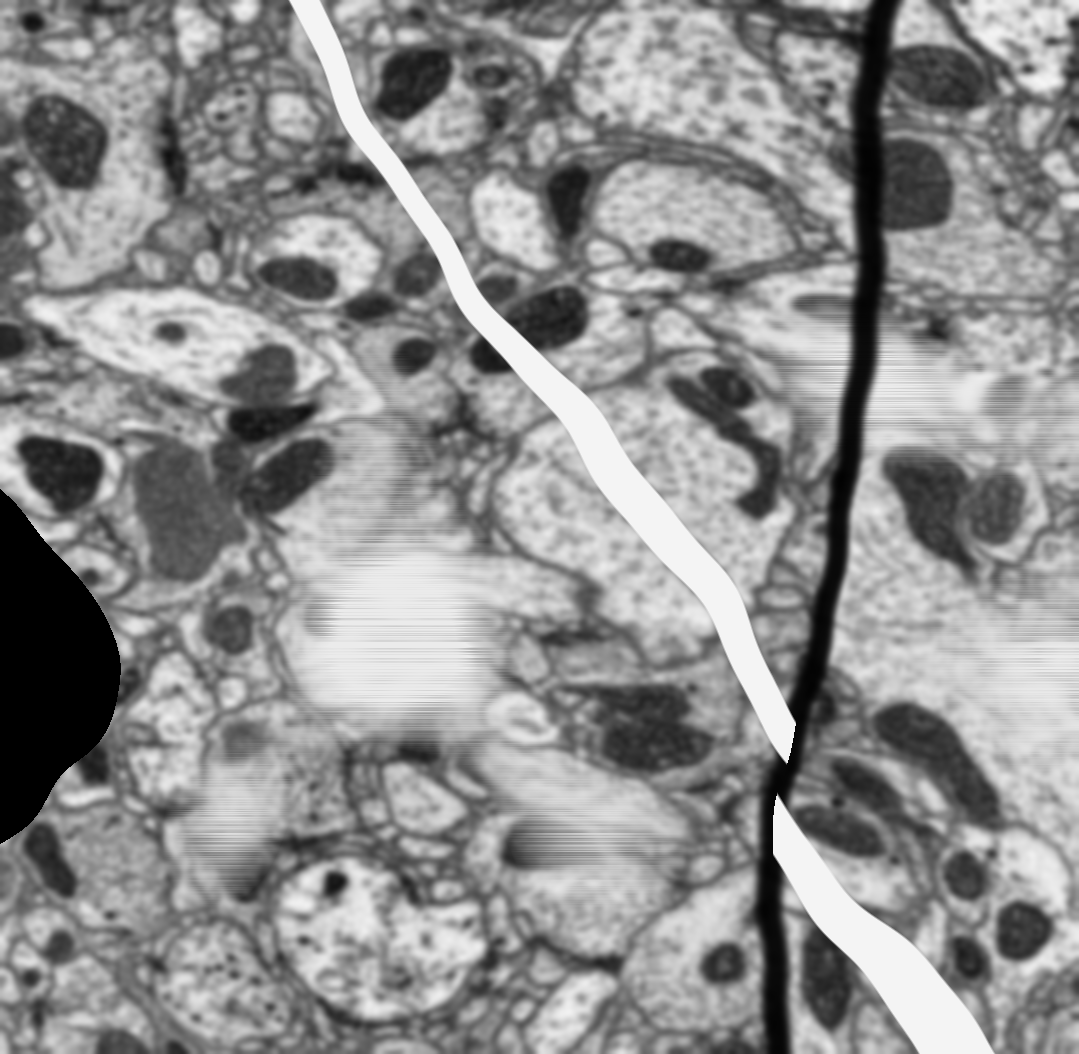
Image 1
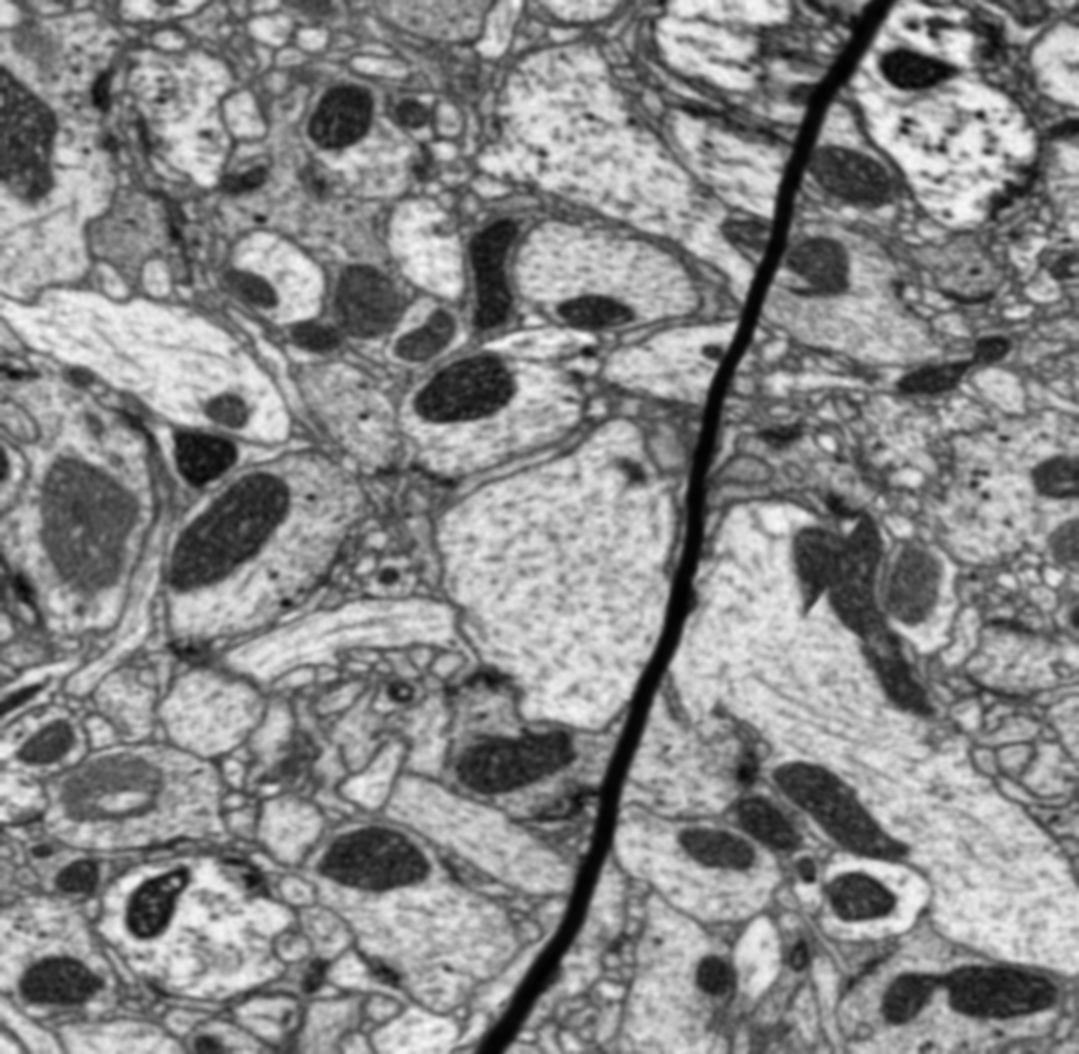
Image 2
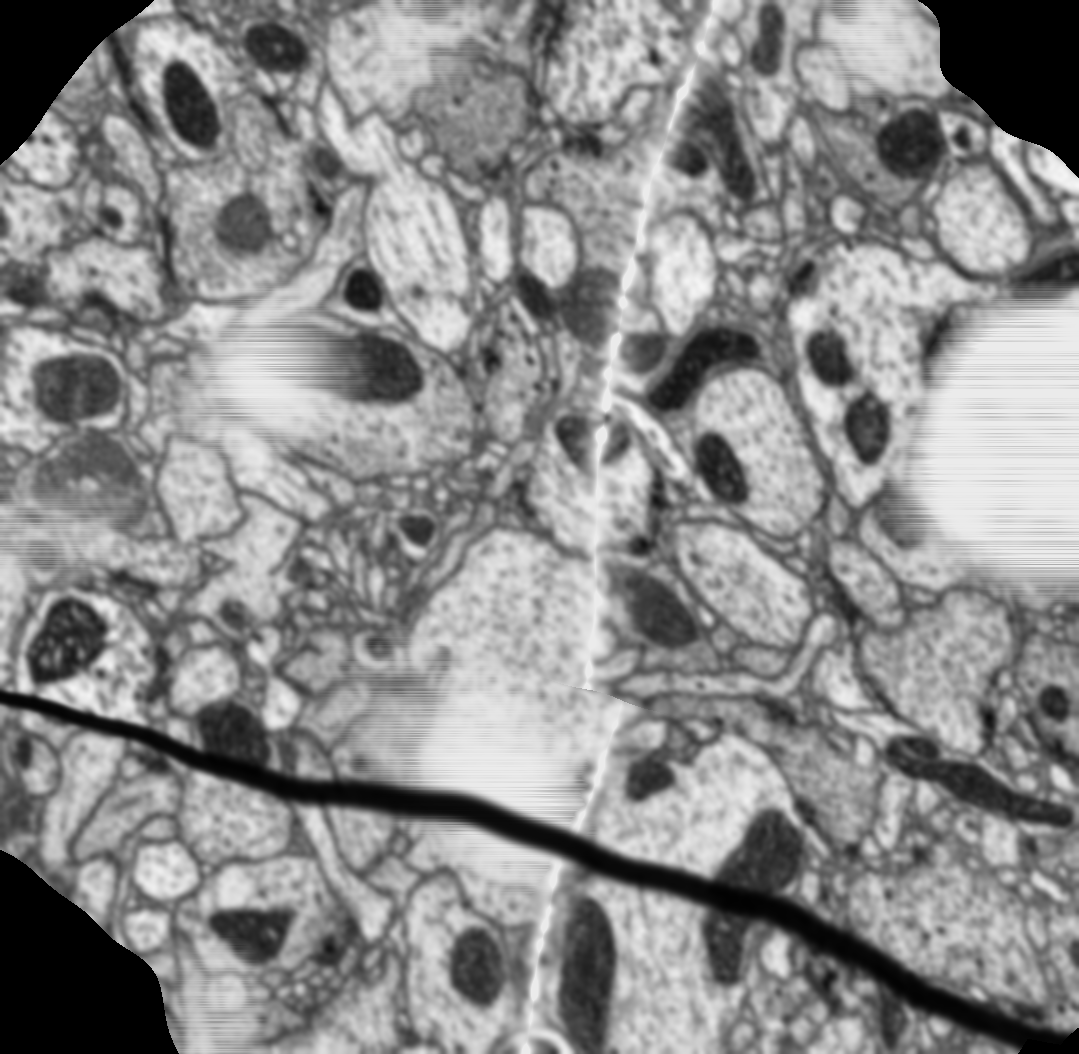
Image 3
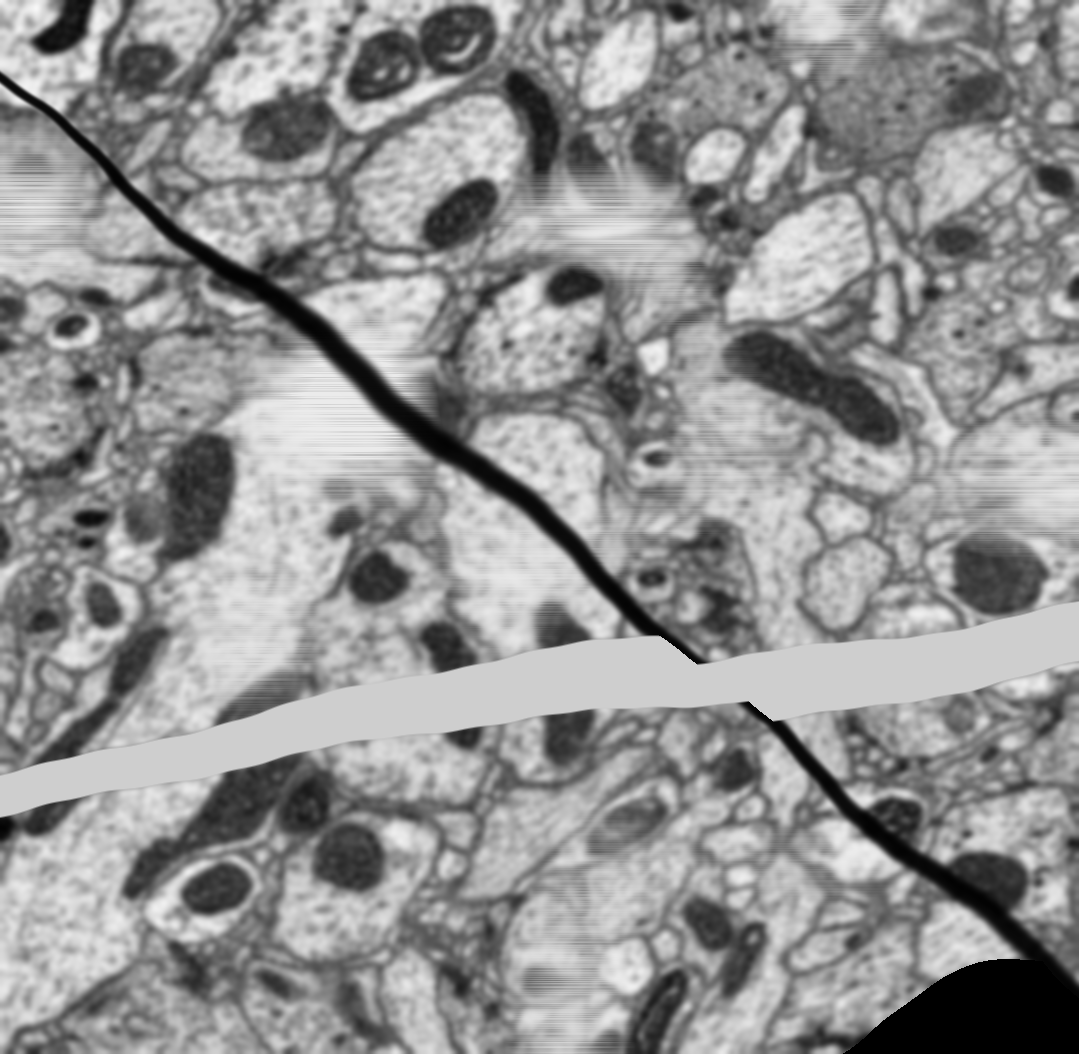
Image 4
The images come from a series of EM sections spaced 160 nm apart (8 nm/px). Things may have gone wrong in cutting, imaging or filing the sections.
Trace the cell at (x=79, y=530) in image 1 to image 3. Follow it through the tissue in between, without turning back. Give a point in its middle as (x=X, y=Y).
(x=133, y=152)

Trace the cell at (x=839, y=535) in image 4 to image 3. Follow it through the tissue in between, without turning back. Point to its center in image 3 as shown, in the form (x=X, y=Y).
(x=254, y=465)

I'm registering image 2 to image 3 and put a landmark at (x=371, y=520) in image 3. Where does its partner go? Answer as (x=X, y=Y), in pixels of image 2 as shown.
(x=353, y=607)

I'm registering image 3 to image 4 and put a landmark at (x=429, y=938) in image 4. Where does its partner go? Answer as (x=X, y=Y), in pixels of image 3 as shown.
(x=377, y=989)

